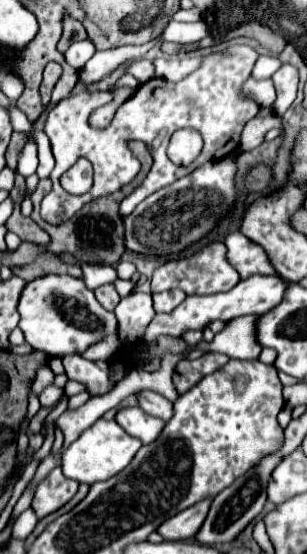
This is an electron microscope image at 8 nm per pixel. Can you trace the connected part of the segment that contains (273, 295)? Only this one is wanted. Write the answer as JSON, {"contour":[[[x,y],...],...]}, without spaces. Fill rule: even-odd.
{"contour":[[[251,275],[247,279],[241,279],[231,291],[225,293],[215,293],[215,295],[191,295],[187,297],[177,309],[171,313],[157,313],[153,317],[153,323],[147,325],[141,345],[155,345],[157,337],[169,335],[175,339],[181,339],[185,331],[203,331],[209,327],[211,321],[231,321],[241,315],[263,315],[271,311],[277,303],[281,303],[285,293],[285,283],[279,277],[269,277],[269,275]]]}

